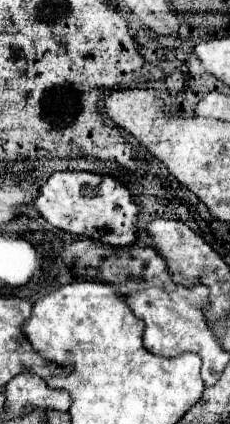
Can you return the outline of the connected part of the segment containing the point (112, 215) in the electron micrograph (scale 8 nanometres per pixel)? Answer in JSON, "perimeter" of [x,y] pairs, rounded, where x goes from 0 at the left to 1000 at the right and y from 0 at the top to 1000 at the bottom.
{"perimeter":[[[378,403],[230,408],[204,427],[178,432],[143,488],[178,502],[196,521],[291,550],[370,554],[491,583],[543,583],[587,568],[587,517],[604,493],[570,474],[561,450],[474,413],[422,413]]]}

